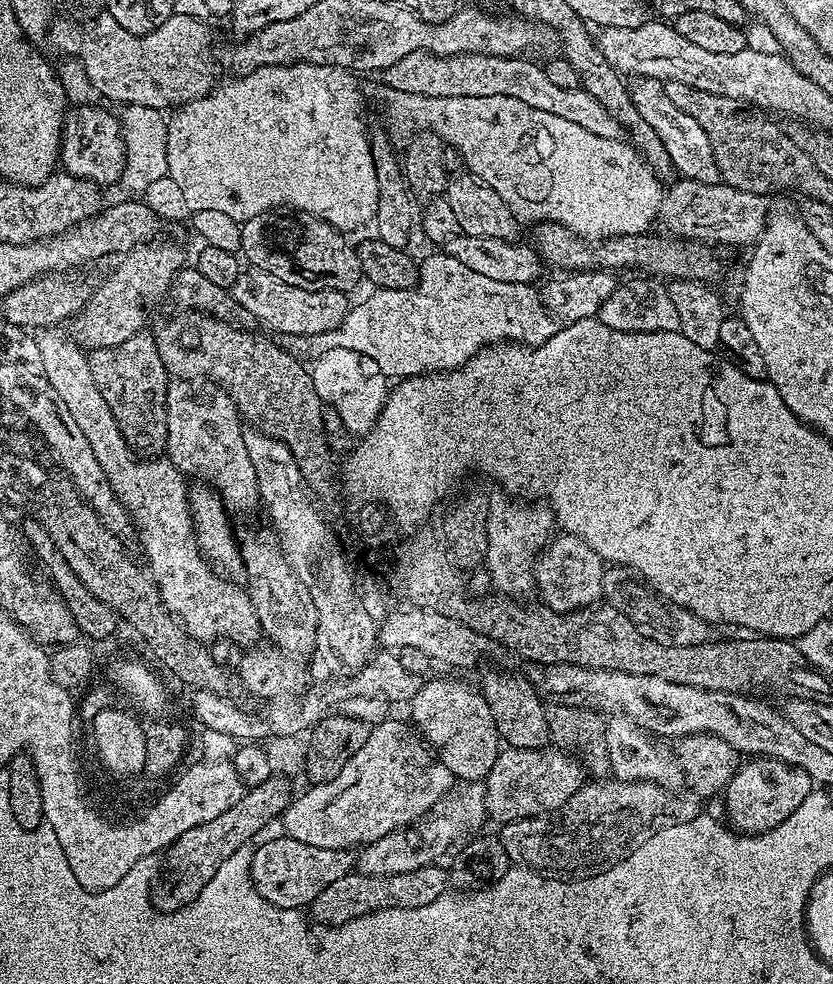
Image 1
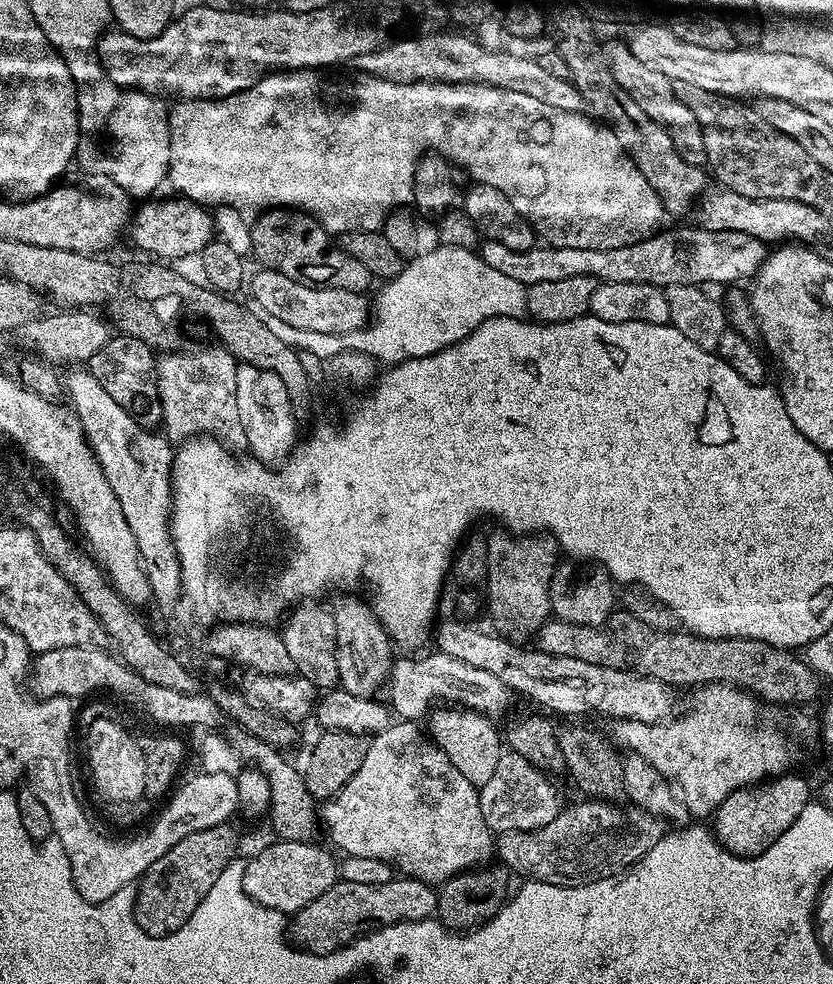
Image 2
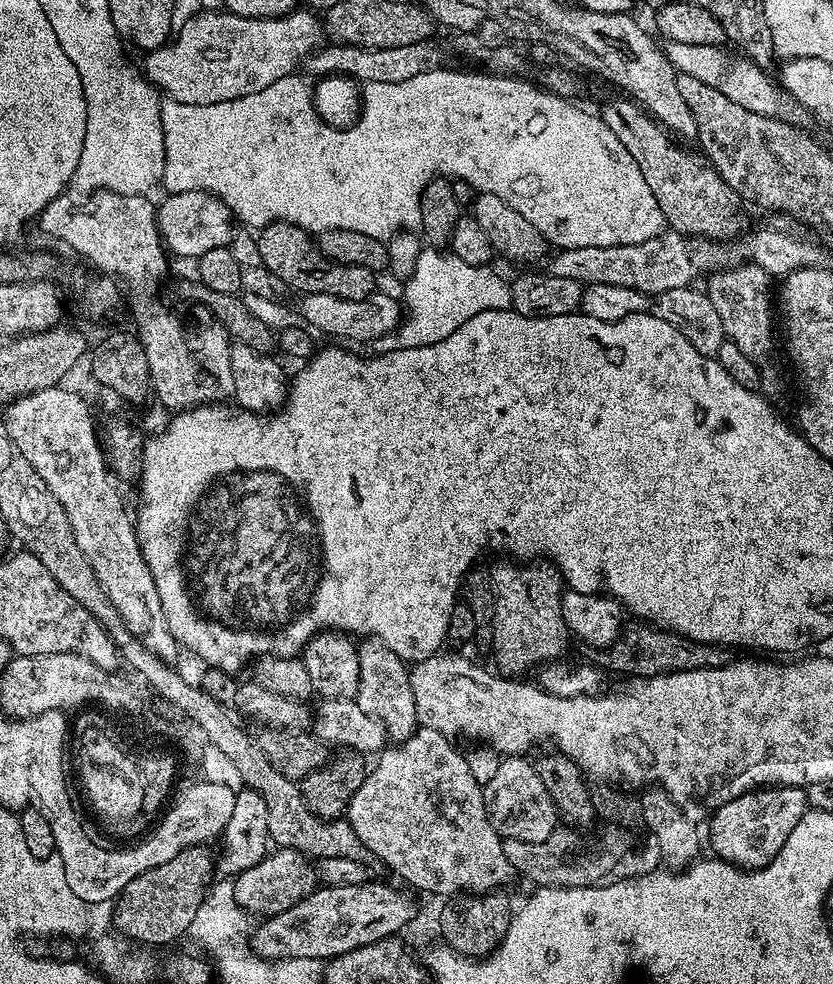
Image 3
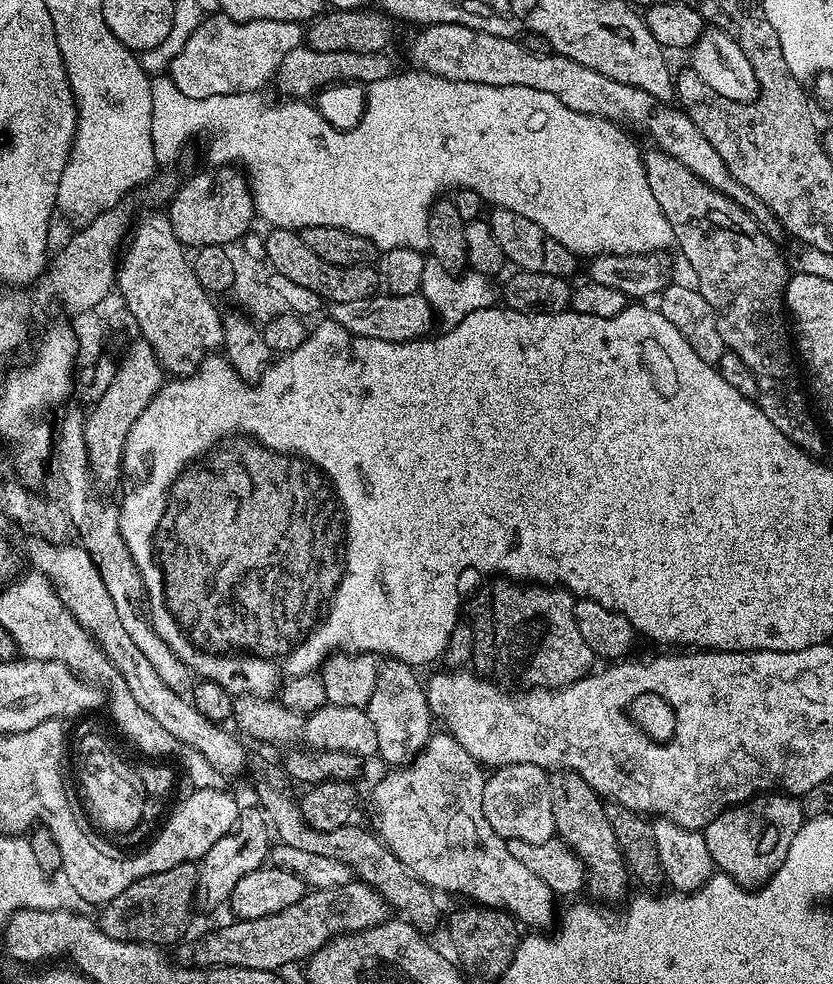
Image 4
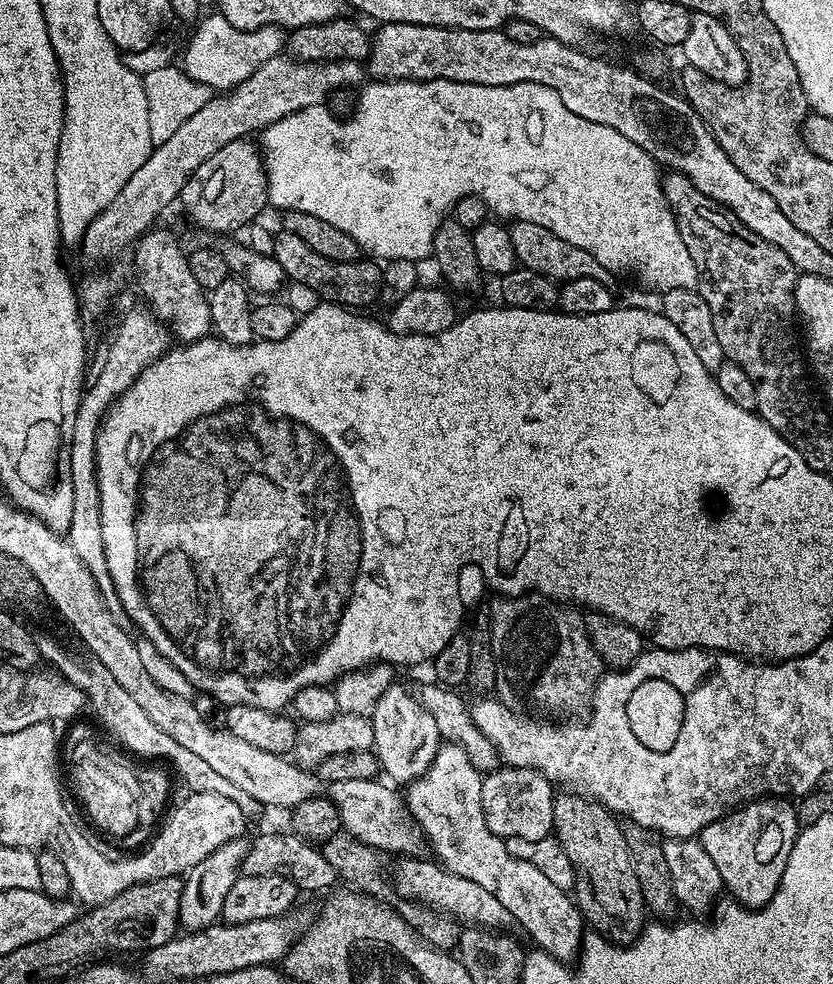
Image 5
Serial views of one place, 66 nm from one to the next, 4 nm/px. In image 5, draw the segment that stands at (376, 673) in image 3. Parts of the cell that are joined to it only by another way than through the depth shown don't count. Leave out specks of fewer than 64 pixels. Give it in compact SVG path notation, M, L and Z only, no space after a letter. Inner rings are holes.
M399 682L389 684L370 719L374 726L374 751L380 763L380 771L385 777L389 776L387 779L393 785L407 786L422 774L426 774L426 770L430 770L438 750L442 747L442 737L438 722L434 722L434 714L421 706L413 693L411 696Z

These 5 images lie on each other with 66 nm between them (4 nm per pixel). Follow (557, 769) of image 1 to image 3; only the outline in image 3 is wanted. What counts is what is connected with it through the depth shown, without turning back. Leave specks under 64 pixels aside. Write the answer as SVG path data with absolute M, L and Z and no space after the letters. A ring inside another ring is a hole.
M524 756L501 759L494 778L483 785L486 814L494 830L504 840L518 838L522 842L546 842L558 827L558 813L552 796L546 790L542 778L538 778L536 765Z

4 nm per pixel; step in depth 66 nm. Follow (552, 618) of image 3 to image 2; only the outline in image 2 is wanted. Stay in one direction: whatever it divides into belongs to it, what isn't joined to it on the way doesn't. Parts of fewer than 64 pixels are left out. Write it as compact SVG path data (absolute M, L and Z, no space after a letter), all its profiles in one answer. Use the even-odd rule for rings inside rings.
M499 530L487 537L488 544L488 576L486 581L486 608L492 611L492 620L505 637L515 637L515 632L535 634L552 616L550 602L550 582L558 567L556 552L558 545L551 534L513 534L507 530Z

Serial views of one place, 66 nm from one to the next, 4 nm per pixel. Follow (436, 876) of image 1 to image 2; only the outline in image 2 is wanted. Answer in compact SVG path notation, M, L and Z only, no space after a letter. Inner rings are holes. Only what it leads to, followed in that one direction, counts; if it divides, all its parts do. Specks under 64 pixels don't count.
M393 878L382 886L366 886L340 880L326 894L318 894L314 902L302 906L290 920L290 940L297 948L327 954L346 946L365 932L382 924L403 920L427 920L436 916L437 889L425 880Z

